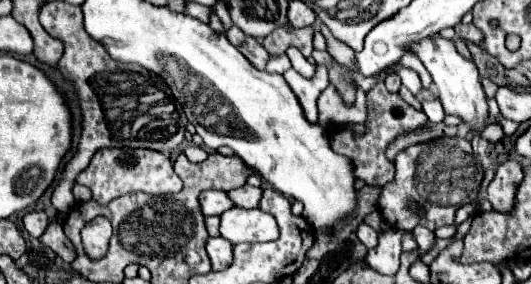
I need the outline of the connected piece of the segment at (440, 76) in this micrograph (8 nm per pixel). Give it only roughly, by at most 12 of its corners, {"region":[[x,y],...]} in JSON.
{"region":[[432,34],[408,44],[444,112],[480,132],[488,116],[476,64]]}

